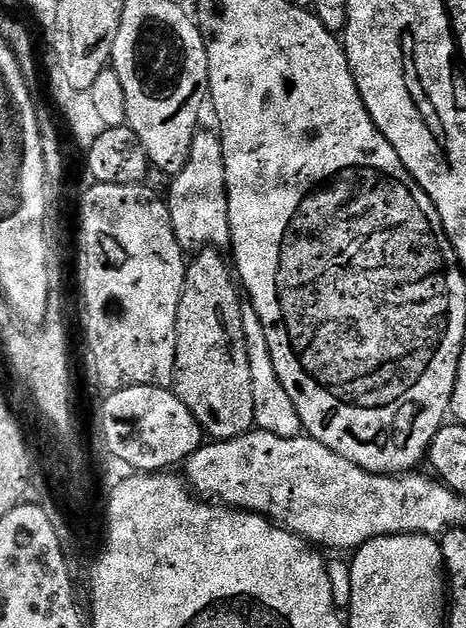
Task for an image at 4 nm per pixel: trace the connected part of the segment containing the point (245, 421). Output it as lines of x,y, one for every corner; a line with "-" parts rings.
217,247
202,249
194,256
197,257
194,261
192,258
188,262
183,295
179,299
177,354
171,388
187,407
187,411
195,415
202,434
209,436
210,433
213,441
230,441
254,428
255,391
251,388
251,359
243,327
243,297
234,270
229,261
225,262
221,253
224,252

